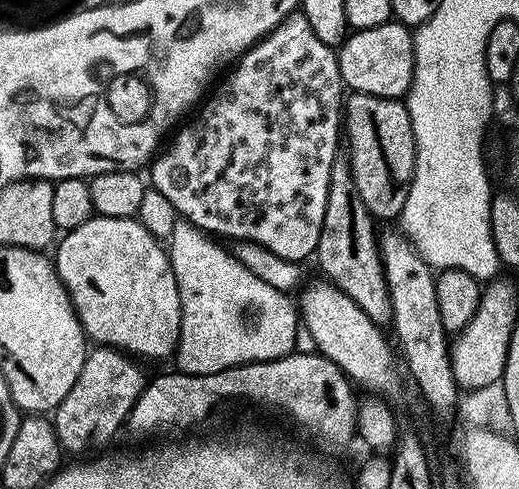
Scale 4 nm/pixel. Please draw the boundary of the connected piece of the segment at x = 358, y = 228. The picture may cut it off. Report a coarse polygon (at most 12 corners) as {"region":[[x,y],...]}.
{"region":[[336,157],[314,262],[377,324],[391,298],[377,223]]}

